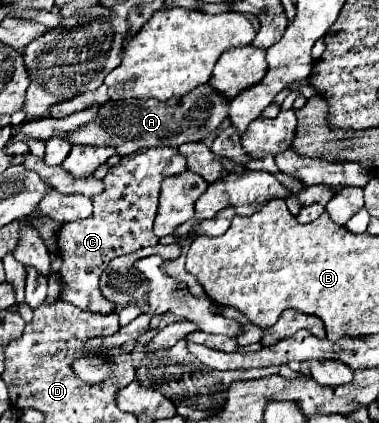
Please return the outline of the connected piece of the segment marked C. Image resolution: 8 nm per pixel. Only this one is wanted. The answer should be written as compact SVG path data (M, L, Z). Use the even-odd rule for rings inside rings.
M158 146L158 148L142 148L130 156L122 156L122 162L118 166L112 168L112 172L108 172L102 182L104 182L104 192L96 196L94 202L94 212L84 218L84 220L76 220L76 222L68 222L60 228L58 232L58 254L62 258L62 268L60 268L60 300L62 302L70 302L82 310L90 310L94 314L112 314L116 312L116 306L106 300L102 296L100 290L100 274L104 272L104 268L108 266L108 262L112 258L118 258L122 254L130 254L136 252L140 248L146 246L154 246L158 244L158 238L152 232L152 222L156 216L156 208L158 208L158 190L160 184L166 176L176 176L182 174L186 170L186 158L168 146Z

